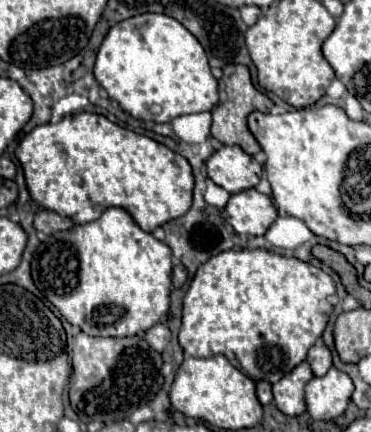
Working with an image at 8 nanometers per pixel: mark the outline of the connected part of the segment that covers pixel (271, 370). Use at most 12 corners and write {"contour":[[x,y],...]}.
{"contour":[[266,249],[202,263],[186,355],[254,381],[306,361],[334,311],[328,273]]}

